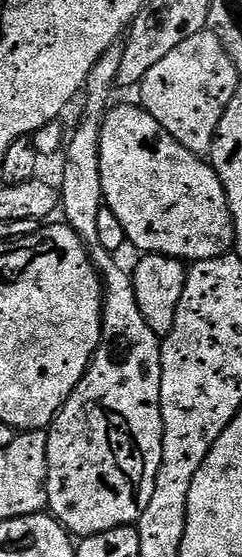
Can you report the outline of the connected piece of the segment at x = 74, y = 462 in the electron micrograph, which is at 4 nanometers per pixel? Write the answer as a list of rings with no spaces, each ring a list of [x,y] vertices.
[[[119,43],[108,47],[108,51],[100,57],[100,63],[96,63],[96,67],[92,67],[92,71],[86,80],[86,88],[84,90],[84,98],[86,97],[86,110],[82,113],[82,118],[78,121],[78,126],[75,127],[74,133],[69,134],[68,140],[64,145],[64,158],[66,162],[62,165],[62,185],[60,184],[60,213],[65,224],[70,226],[72,231],[76,231],[80,235],[80,239],[86,245],[86,250],[90,253],[92,263],[98,268],[102,274],[102,292],[104,300],[102,303],[102,342],[98,344],[98,350],[95,351],[94,357],[90,360],[90,370],[84,375],[84,379],[80,379],[80,383],[76,387],[76,391],[72,391],[72,395],[64,403],[64,407],[54,416],[54,421],[49,427],[48,437],[48,477],[46,485],[46,493],[48,495],[49,512],[65,527],[67,533],[75,538],[91,537],[92,535],[100,535],[102,531],[112,531],[112,527],[124,527],[125,525],[137,526],[138,521],[144,515],[144,511],[148,511],[148,503],[152,500],[152,491],[156,491],[156,475],[160,471],[160,463],[162,462],[162,444],[164,443],[164,423],[162,422],[162,408],[160,407],[160,375],[162,374],[162,341],[160,337],[153,333],[152,328],[144,321],[144,316],[140,313],[139,304],[136,303],[136,291],[133,290],[133,279],[128,269],[118,265],[119,258],[115,254],[108,252],[100,243],[100,235],[96,235],[98,230],[100,211],[104,208],[102,199],[102,184],[100,183],[100,131],[107,113],[112,108],[112,100],[114,89],[118,85],[118,72],[122,66],[124,59],[125,44]]]

